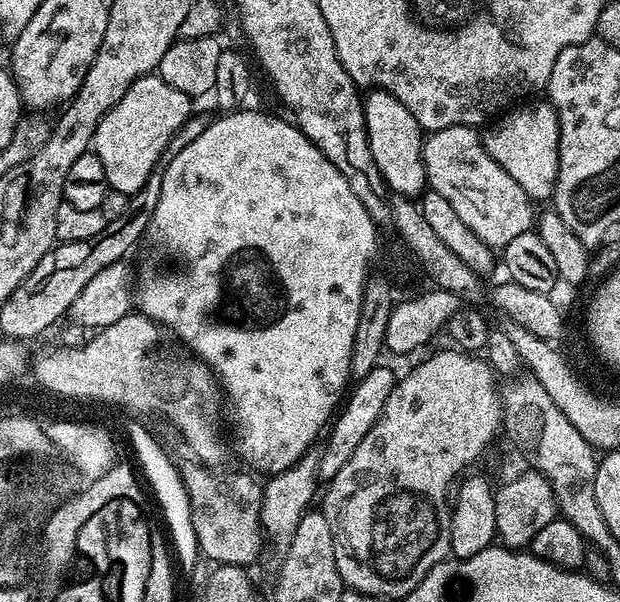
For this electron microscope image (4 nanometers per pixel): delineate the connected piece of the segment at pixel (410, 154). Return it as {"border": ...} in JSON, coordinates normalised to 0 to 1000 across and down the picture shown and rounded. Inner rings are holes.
{"border":[[[619,146],[595,151],[585,161],[587,208],[611,297],[627,306],[637,324],[671,329],[685,317],[690,291],[684,281],[684,234],[687,221],[677,204]]]}

